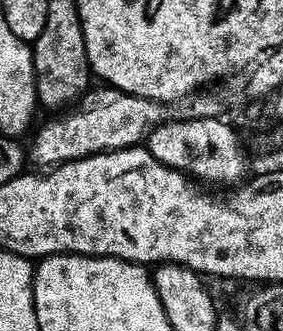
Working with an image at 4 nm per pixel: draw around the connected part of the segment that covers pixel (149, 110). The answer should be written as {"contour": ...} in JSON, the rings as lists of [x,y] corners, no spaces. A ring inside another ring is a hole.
{"contour":[[[97,85],[85,92],[72,107],[60,112],[37,131],[33,144],[28,144],[27,155],[38,163],[38,168],[52,169],[83,157],[98,155],[104,151],[118,151],[124,147],[136,147],[148,140],[151,132],[160,123],[170,119],[216,119],[221,112],[221,95],[213,89],[199,89],[172,103],[160,103],[144,99],[118,87]],[[101,86],[101,87],[97,87]],[[97,87],[97,88],[96,88]]]}

